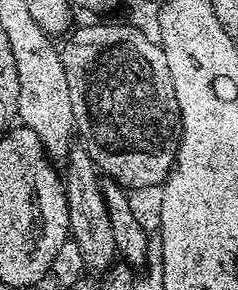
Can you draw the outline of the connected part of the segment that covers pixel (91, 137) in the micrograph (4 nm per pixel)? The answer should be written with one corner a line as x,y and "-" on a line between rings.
87,24
78,28
66,37
67,45
61,48
78,135
104,177
128,190
158,189
175,166
181,135
173,74
169,74
169,62
165,62
162,47
127,24

